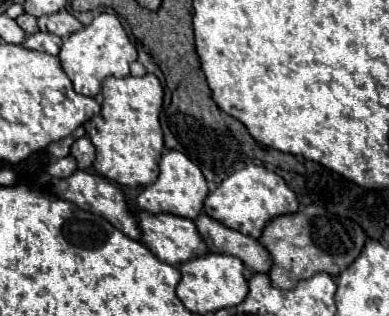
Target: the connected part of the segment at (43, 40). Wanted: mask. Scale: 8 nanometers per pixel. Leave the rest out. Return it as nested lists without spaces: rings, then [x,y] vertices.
[[[33,33],[25,39],[23,47],[25,49],[35,49],[35,51],[45,51],[49,55],[57,55],[59,49],[61,49],[61,37],[53,35],[53,33]]]

